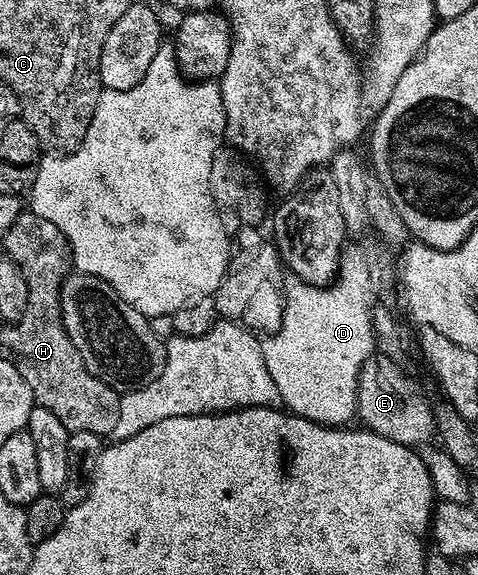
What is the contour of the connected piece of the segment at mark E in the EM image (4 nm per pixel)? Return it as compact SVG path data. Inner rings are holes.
M374 354L362 366L356 379L356 415L359 423L369 432L376 432L399 444L427 445L436 431L433 405L420 397L415 382L396 363L393 357Z

